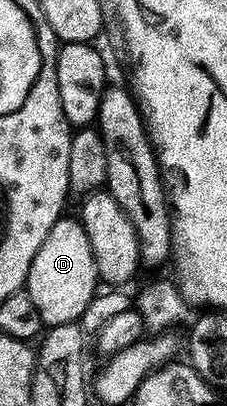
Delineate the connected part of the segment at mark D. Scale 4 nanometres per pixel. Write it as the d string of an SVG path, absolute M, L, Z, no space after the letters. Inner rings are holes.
M64 215L57 223L53 223L27 276L27 294L29 299L33 299L37 315L41 315L43 324L47 327L78 322L79 316L90 307L91 300L95 297L95 288L100 288L101 285L93 259L93 247L89 247L89 235L85 235L83 222L71 217Z

